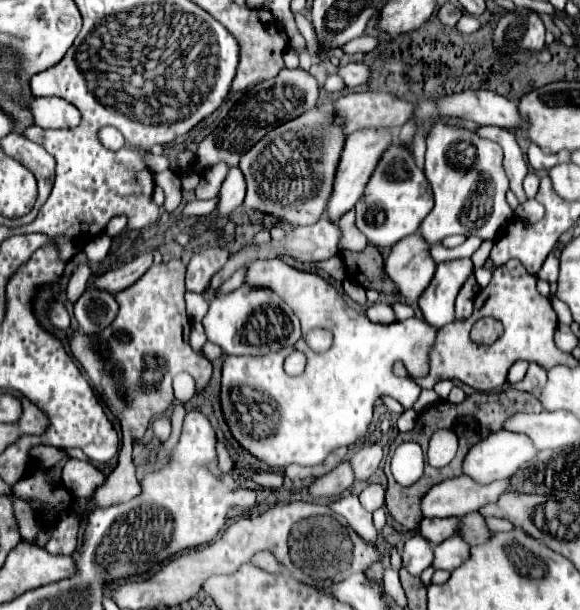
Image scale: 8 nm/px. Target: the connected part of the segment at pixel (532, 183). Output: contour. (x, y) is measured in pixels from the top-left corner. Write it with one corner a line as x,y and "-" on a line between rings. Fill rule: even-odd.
527,174
525,180
523,180
523,188
525,188
527,198
535,198
537,188
539,188
539,178
535,174

